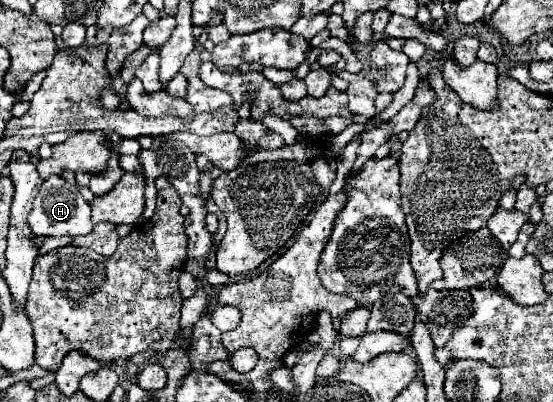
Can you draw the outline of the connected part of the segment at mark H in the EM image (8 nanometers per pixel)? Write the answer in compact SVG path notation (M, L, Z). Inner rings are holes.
M50 175L34 201L34 209L28 215L28 225L36 237L76 237L76 235L88 235L92 231L92 219L90 219L90 207L76 189L76 185L66 183L60 175Z

